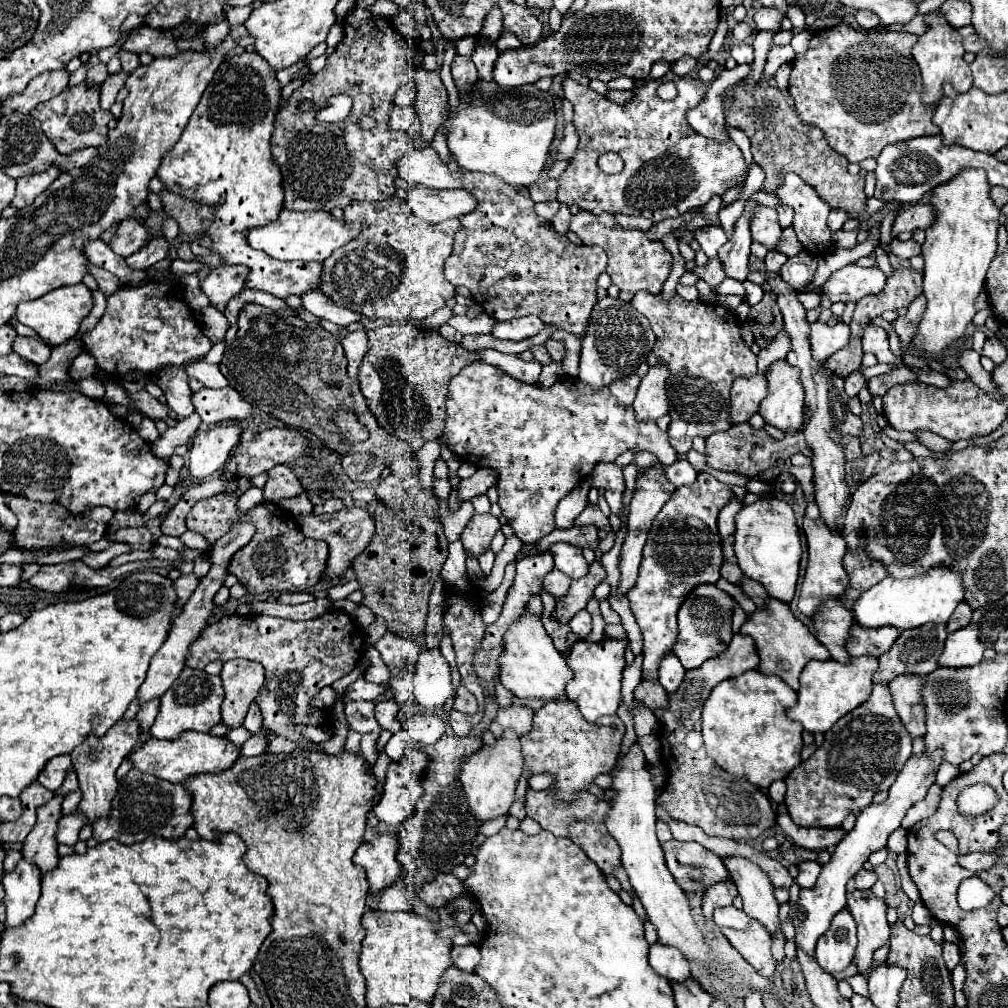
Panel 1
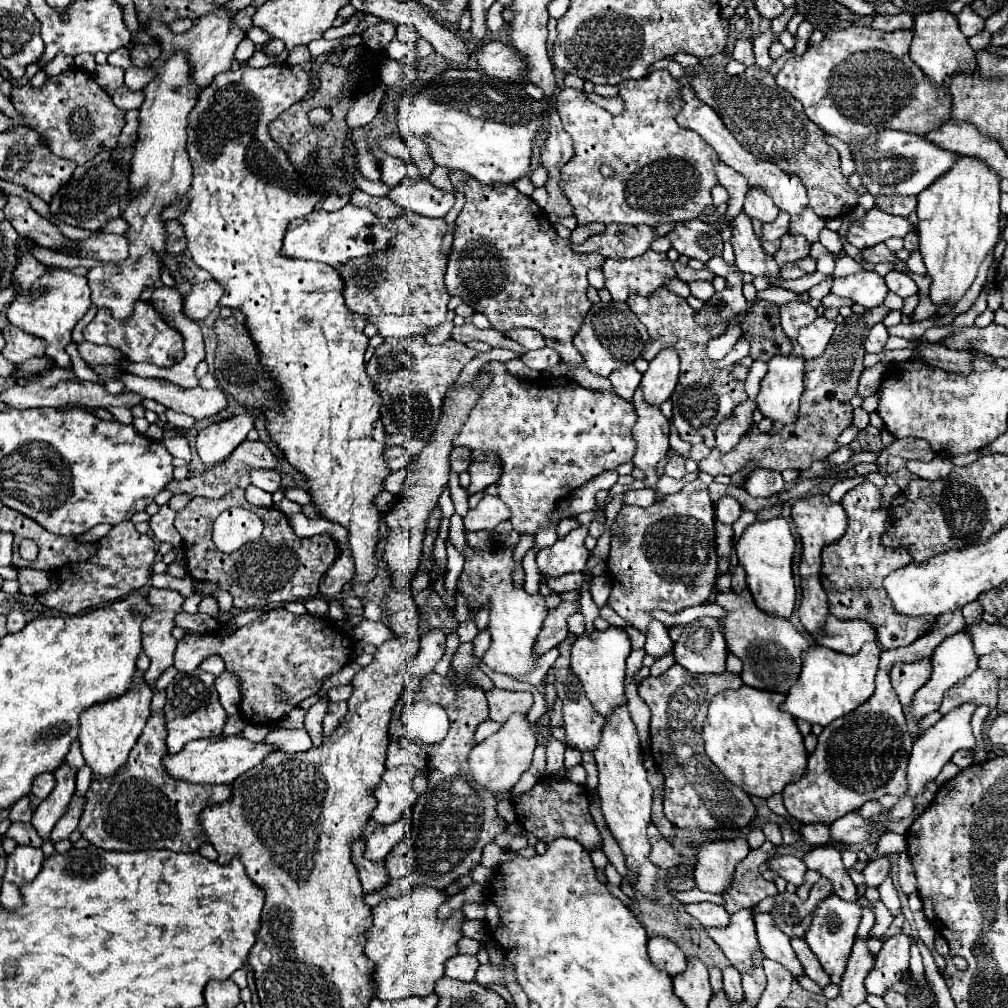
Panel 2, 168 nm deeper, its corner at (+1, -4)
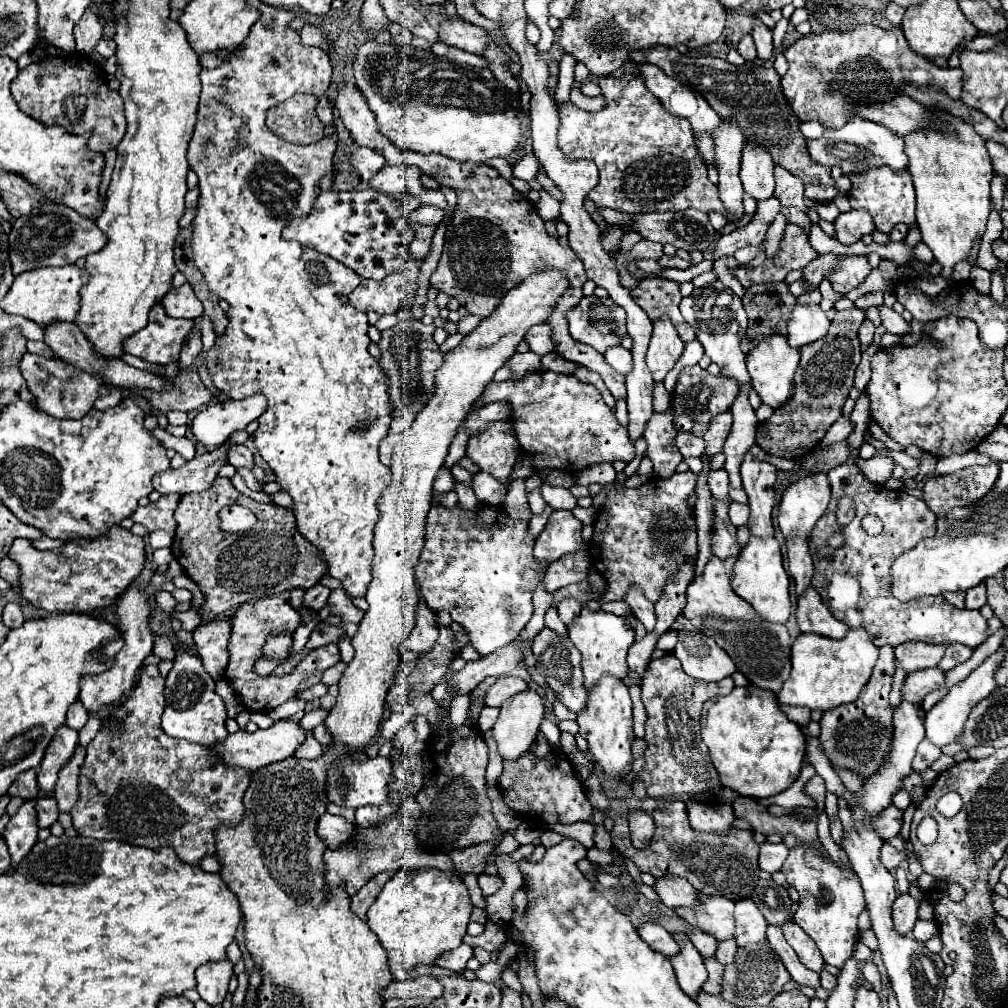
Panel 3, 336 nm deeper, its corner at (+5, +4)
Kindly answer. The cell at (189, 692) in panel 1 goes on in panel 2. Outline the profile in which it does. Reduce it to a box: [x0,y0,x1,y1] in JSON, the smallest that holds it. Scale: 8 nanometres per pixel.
[164,670,228,754]

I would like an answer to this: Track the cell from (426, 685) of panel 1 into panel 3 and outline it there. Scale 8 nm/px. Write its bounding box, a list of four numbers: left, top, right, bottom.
[404,600,438,652]

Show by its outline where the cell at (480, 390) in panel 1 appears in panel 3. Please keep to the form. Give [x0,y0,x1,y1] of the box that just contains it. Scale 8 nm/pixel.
[480,372,634,474]

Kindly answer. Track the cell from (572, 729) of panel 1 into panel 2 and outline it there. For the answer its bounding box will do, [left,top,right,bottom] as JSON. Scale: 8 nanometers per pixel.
[556,668,606,754]

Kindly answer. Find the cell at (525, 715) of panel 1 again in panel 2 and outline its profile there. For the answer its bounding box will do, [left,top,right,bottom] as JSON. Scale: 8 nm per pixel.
[486,688,534,724]

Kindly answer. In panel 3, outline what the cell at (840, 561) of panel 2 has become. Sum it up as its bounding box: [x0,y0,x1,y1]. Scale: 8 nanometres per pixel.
[808,458,988,648]

